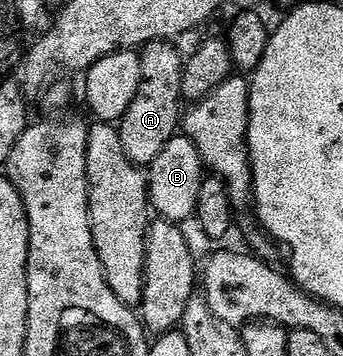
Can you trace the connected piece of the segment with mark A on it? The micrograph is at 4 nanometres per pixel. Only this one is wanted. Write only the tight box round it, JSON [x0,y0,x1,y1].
[118,41,184,165]

